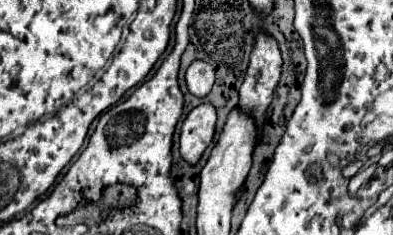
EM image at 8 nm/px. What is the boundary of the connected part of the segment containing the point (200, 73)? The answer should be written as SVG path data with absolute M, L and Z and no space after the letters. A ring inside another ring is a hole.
M193 61L187 69L187 87L195 97L207 97L215 83L215 69L205 61Z

